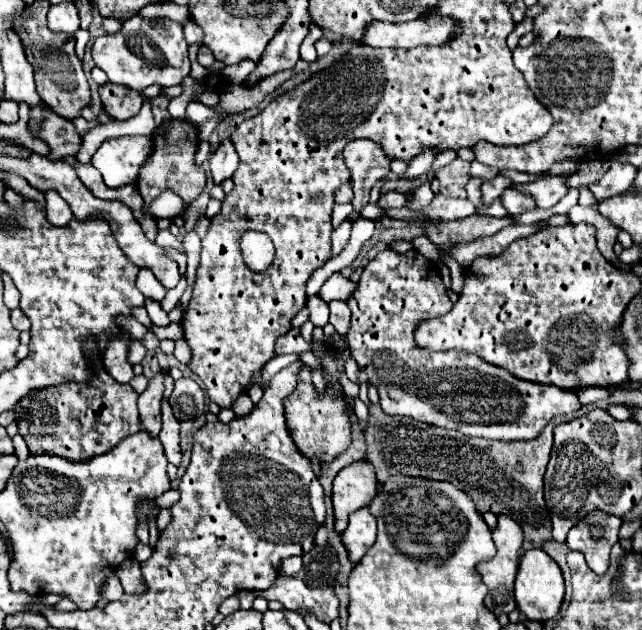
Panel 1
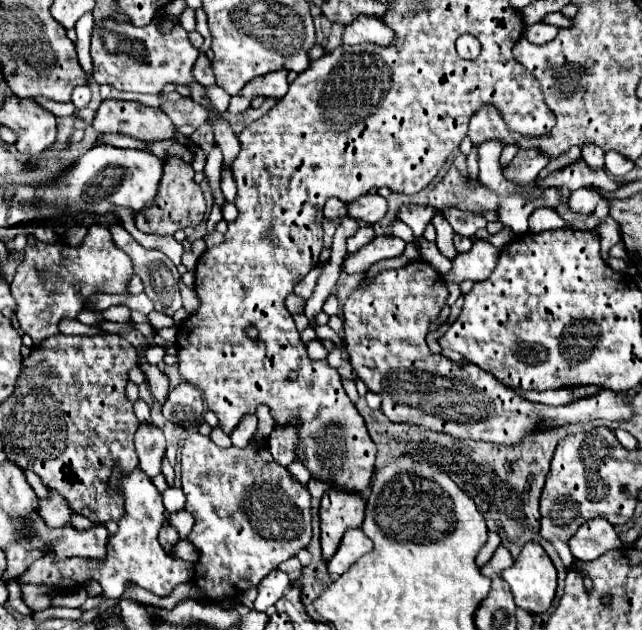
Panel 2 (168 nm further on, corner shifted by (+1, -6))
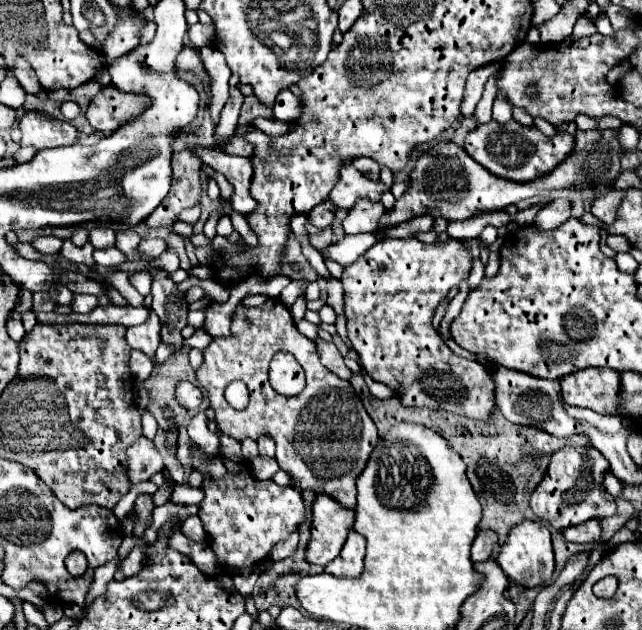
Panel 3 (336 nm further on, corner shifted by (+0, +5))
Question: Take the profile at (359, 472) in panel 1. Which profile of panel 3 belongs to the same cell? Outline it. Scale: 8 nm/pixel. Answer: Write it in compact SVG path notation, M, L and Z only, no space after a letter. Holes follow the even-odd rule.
M316 497L312 503L312 535L306 547L306 561L310 565L326 567L340 555L348 531L352 529L352 521L352 509L340 509L340 505L328 501L328 497Z

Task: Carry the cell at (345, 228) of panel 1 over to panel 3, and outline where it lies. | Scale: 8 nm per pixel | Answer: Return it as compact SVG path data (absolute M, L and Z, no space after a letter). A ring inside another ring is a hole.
M292 281L282 293L280 293L280 301L286 305L286 307L290 307L294 301L296 301L296 297L300 295L300 289L302 287L306 287L308 285L308 281Z

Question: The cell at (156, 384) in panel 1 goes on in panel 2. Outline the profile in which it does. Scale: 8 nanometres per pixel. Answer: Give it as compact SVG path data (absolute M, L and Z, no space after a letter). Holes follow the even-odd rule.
M139 424L135 448L139 456L139 468L143 468L143 472L147 472L151 478L157 476L161 472L161 458L165 454L163 430L155 424Z

